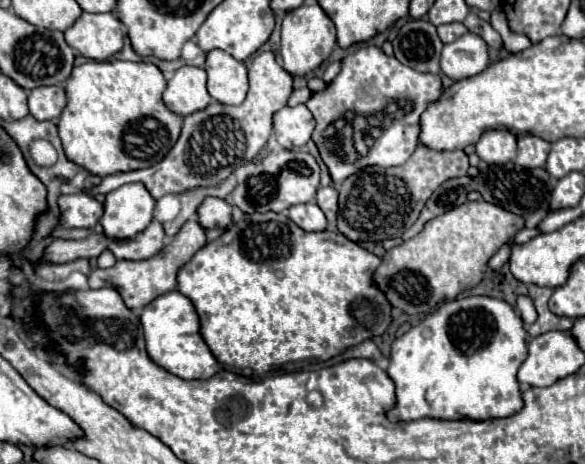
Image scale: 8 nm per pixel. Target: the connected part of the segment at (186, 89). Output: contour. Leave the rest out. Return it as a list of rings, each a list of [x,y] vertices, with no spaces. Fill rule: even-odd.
[[[182,66],[180,70],[176,70],[164,90],[164,104],[168,106],[168,110],[180,116],[204,110],[210,104],[204,68]]]

